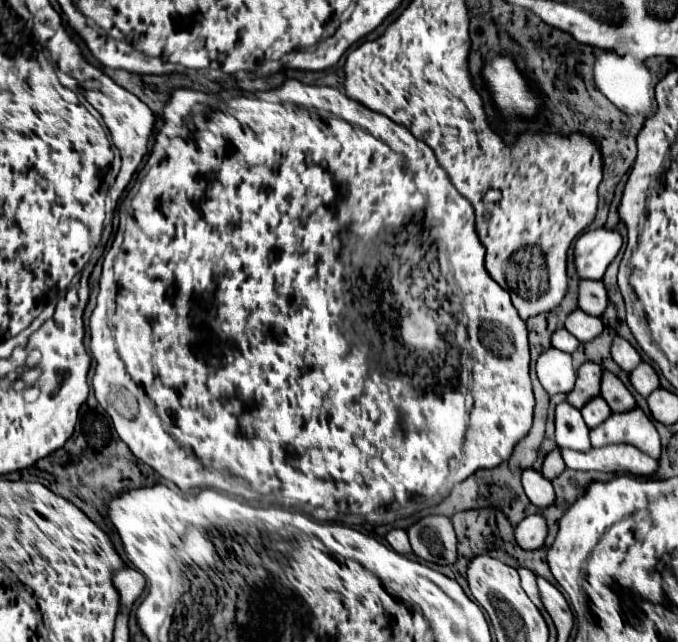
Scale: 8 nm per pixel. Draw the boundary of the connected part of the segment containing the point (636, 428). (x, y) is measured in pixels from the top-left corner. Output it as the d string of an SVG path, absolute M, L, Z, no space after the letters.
M633 408L623 414L611 414L607 422L591 430L591 446L607 446L607 444L619 444L627 442L643 450L645 454L651 454L651 458L659 458L661 454L661 442L659 434L653 426L653 422L645 416L641 408Z

